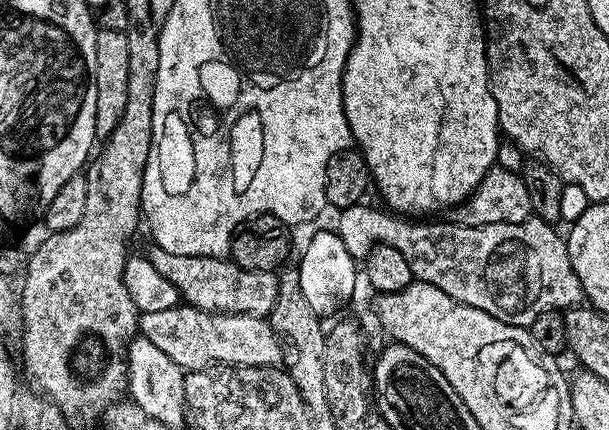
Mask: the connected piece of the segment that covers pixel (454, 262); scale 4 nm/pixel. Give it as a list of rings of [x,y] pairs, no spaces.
[[[361,202],[343,208],[337,215],[339,218],[336,231],[345,243],[346,250],[357,260],[367,257],[370,250],[378,244],[389,245],[398,250],[409,263],[412,275],[419,283],[437,286],[455,301],[482,309],[499,321],[520,327],[530,328],[538,316],[546,311],[577,307],[585,301],[581,280],[570,262],[567,239],[561,233],[559,235],[553,225],[542,219],[533,216],[522,223],[491,223],[490,226],[482,227],[466,227],[454,222],[428,224],[432,222],[407,220],[366,205],[367,203]]]

